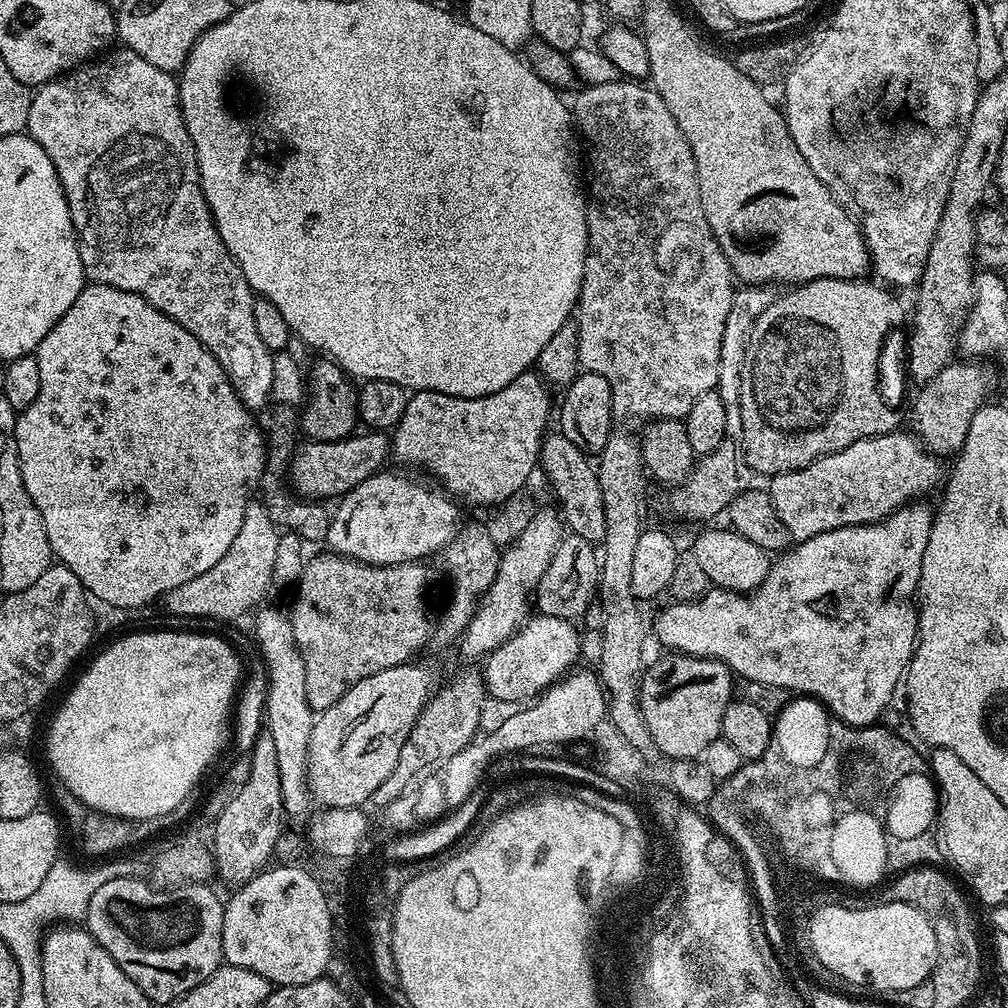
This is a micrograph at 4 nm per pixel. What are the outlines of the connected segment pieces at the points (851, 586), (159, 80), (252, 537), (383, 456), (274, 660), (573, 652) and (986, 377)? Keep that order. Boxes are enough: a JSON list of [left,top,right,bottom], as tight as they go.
[[650,502,934,726],[27,46,273,410],[162,503,281,620],[290,430,390,498],[254,607,314,817],[482,615,580,704],[912,362,996,458]]

